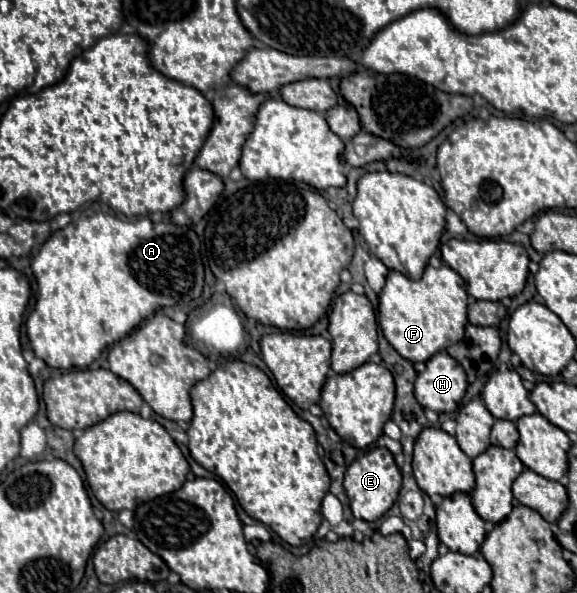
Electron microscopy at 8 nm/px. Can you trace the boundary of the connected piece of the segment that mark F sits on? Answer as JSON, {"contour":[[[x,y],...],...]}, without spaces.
{"contour":[[[446,264],[440,268],[426,266],[420,280],[410,280],[404,274],[390,270],[386,284],[378,294],[378,324],[384,338],[406,360],[426,362],[434,352],[446,350],[454,340],[462,338],[466,324],[468,296],[464,280]]]}

